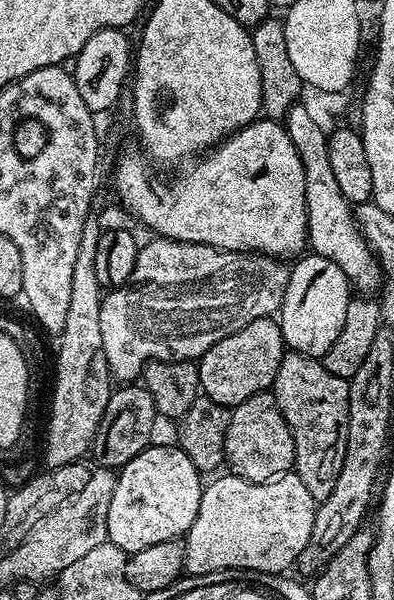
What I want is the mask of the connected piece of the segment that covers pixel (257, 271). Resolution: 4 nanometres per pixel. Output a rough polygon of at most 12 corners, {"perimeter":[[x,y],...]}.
{"perimeter":[[143,241],[101,303],[112,378],[202,357],[285,299],[262,253]]}

